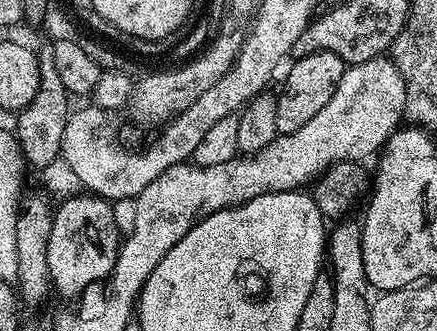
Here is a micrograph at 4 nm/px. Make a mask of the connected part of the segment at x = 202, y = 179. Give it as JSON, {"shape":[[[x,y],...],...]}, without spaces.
{"shape":[[[389,56],[373,57],[368,59],[368,63],[356,63],[347,67],[332,99],[328,99],[328,103],[324,103],[324,107],[320,107],[320,111],[316,111],[316,115],[312,115],[312,119],[308,119],[308,123],[304,123],[300,131],[283,133],[260,152],[253,155],[237,155],[226,163],[215,166],[183,163],[168,167],[164,175],[152,179],[152,183],[148,183],[148,187],[144,187],[144,191],[140,191],[140,195],[133,198],[134,226],[121,242],[112,280],[109,282],[111,285],[108,287],[108,296],[122,297],[122,301],[128,303],[137,302],[142,286],[145,285],[148,275],[152,275],[156,263],[160,263],[160,259],[164,259],[164,255],[172,251],[172,247],[176,247],[176,243],[180,243],[184,235],[188,235],[188,231],[196,222],[203,221],[208,215],[221,209],[231,209],[234,205],[243,205],[245,201],[251,201],[265,193],[301,190],[306,184],[309,186],[321,177],[338,161],[358,163],[363,160],[361,157],[373,158],[385,146],[390,134],[399,128],[405,109],[406,84],[400,71]]]}

